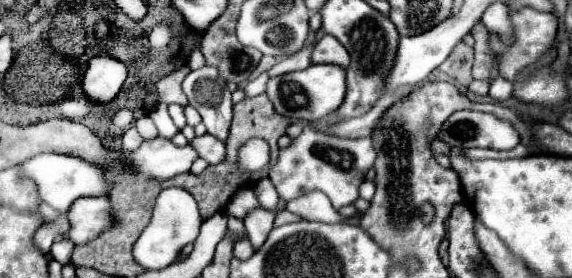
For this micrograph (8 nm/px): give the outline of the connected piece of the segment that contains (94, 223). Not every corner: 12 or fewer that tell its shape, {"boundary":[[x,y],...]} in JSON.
{"boundary":[[109,196],[77,198],[69,238],[85,246],[117,220]]}

